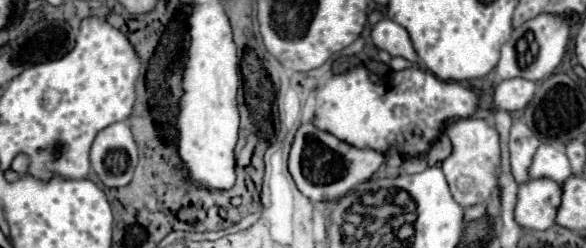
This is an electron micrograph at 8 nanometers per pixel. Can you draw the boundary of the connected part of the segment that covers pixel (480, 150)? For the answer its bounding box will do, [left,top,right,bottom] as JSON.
[442,119,500,207]

